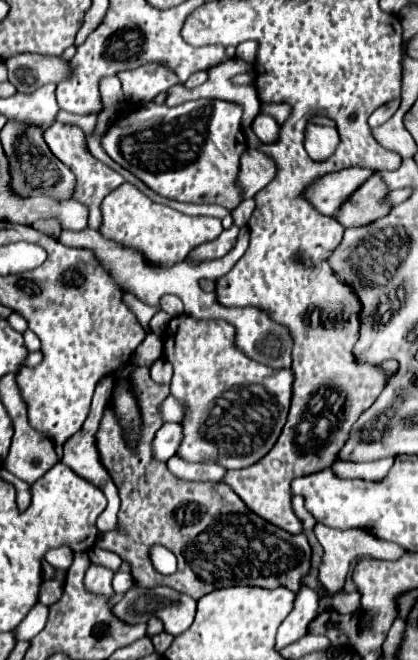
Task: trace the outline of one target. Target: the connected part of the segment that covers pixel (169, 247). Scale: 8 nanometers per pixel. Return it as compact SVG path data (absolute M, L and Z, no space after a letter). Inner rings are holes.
M122 184L102 202L102 234L110 240L122 242L140 250L148 262L158 266L170 266L178 260L186 258L188 252L204 242L210 242L220 236L222 224L218 218L192 218L178 214L176 210L152 202L146 194L142 194L132 184ZM158 236L158 250L154 250L154 240Z

